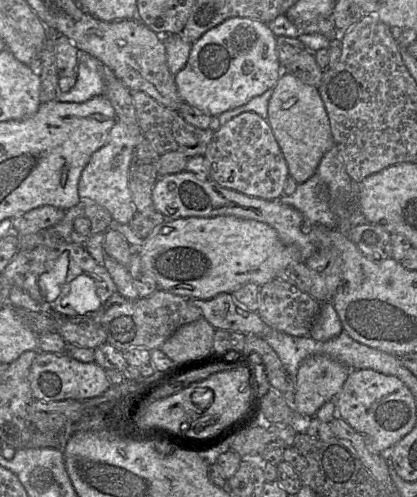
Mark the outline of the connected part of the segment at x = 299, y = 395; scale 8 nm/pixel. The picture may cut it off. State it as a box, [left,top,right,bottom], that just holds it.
[292,355,350,419]

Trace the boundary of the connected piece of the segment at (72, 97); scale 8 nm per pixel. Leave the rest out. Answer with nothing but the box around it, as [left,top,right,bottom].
[56,53,105,103]

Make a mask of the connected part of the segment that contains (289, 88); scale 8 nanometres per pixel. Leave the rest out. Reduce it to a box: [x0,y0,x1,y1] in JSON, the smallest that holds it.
[267,71,334,184]

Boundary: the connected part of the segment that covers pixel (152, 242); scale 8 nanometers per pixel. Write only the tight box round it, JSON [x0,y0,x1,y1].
[137,215,305,300]

